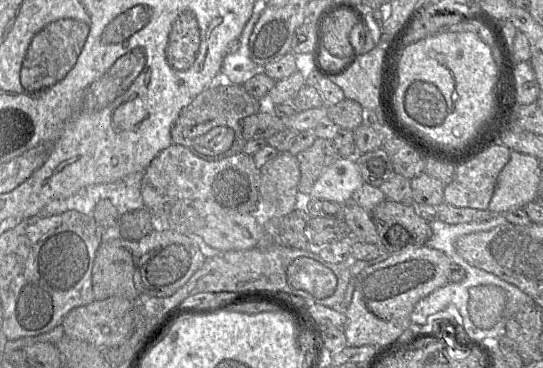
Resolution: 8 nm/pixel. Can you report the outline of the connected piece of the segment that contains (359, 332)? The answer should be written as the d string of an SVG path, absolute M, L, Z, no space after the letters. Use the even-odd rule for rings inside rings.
M426 245L409 247L392 253L387 259L364 268L355 277L351 301L345 309L346 323L343 331L346 346L373 345L382 348L397 342L396 339L411 324L410 315L415 305L434 290L447 284L451 269L452 261L443 252Z

